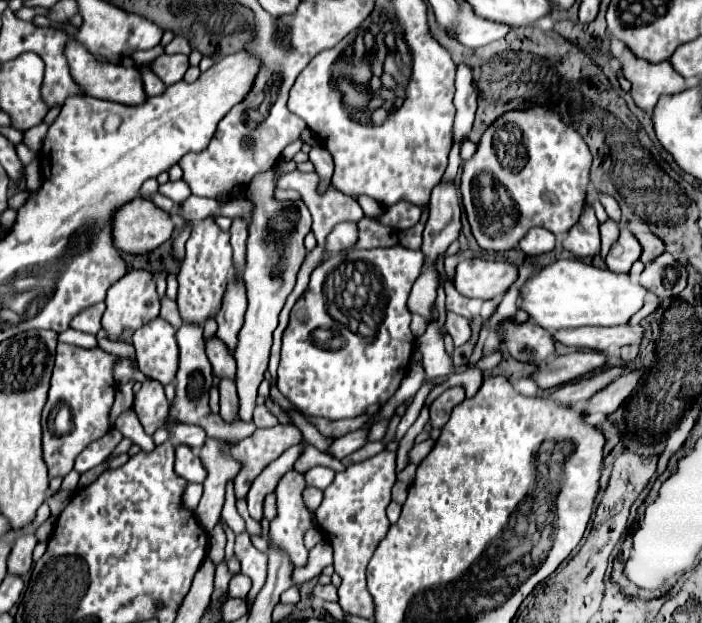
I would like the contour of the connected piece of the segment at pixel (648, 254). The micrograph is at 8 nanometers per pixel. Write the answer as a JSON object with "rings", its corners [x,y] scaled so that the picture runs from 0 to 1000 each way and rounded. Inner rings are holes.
{"rings":[[[922,374],[922,377],[907,377],[907,384],[910,384],[910,390],[913,390],[913,396],[916,396],[916,409],[913,409],[913,419],[922,425],[922,422],[927,422],[927,416],[936,416],[942,406],[947,406],[947,393],[944,393],[944,387],[936,380],[936,377],[930,377],[930,374]]]}

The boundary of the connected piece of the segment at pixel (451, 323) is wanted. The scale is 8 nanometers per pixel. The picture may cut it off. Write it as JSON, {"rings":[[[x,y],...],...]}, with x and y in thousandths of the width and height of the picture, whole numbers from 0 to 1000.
{"rings":[[[637,499],[637,509],[634,509],[634,528],[637,528],[637,535],[645,541],[648,557],[660,554],[660,551],[671,541],[668,512],[662,512],[662,509],[651,506],[651,502],[642,502],[642,499]]]}

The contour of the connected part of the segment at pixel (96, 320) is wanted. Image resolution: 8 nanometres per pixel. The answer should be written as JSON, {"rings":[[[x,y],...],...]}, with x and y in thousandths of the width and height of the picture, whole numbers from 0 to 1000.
{"rings":[[[138,486],[135,493],[127,493],[121,499],[115,499],[104,515],[101,525],[113,528],[118,535],[130,535],[138,538],[138,531],[144,528],[144,493],[150,493],[150,486]]]}

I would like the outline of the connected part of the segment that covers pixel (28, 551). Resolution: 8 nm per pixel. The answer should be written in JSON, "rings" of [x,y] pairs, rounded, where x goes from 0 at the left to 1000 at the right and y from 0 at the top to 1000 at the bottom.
{"rings":[[[33,859],[21,868],[16,891],[13,891],[13,920],[24,920],[24,923],[36,923],[44,910],[47,910],[47,881],[53,875],[53,862],[50,859]]]}

